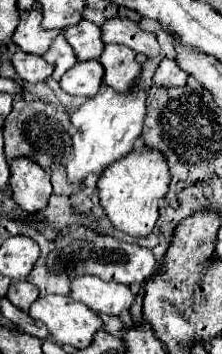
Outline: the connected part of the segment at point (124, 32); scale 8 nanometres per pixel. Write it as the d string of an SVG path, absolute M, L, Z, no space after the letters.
M126 17L106 21L102 25L102 39L106 43L126 45L146 59L152 59L160 53L160 45L158 45L156 35L142 31L138 27L138 23L134 23L132 19L126 19Z

